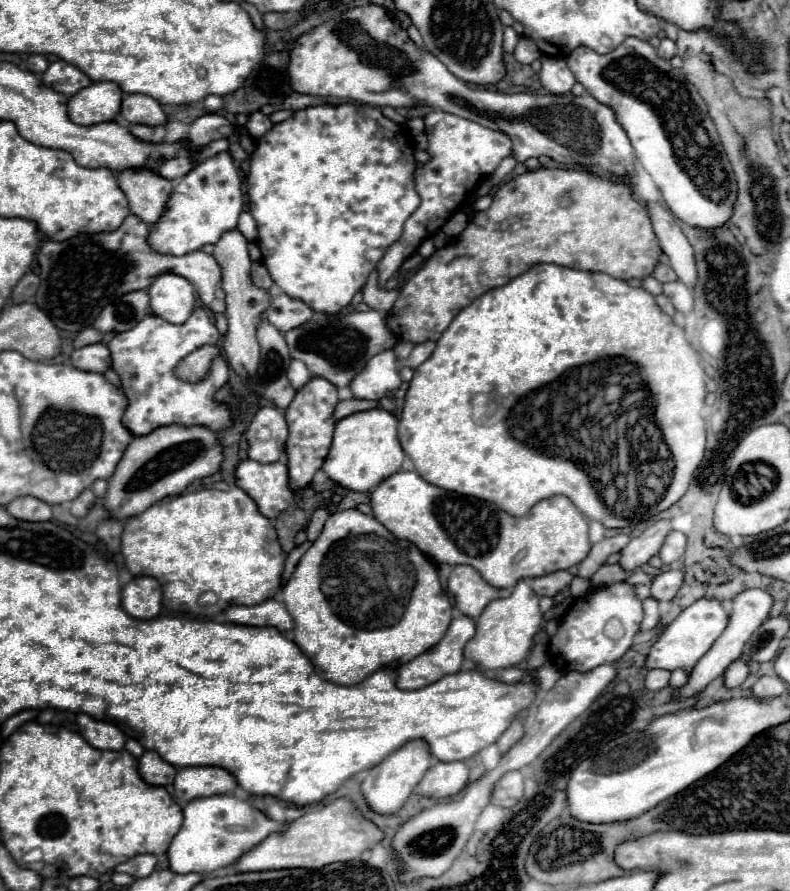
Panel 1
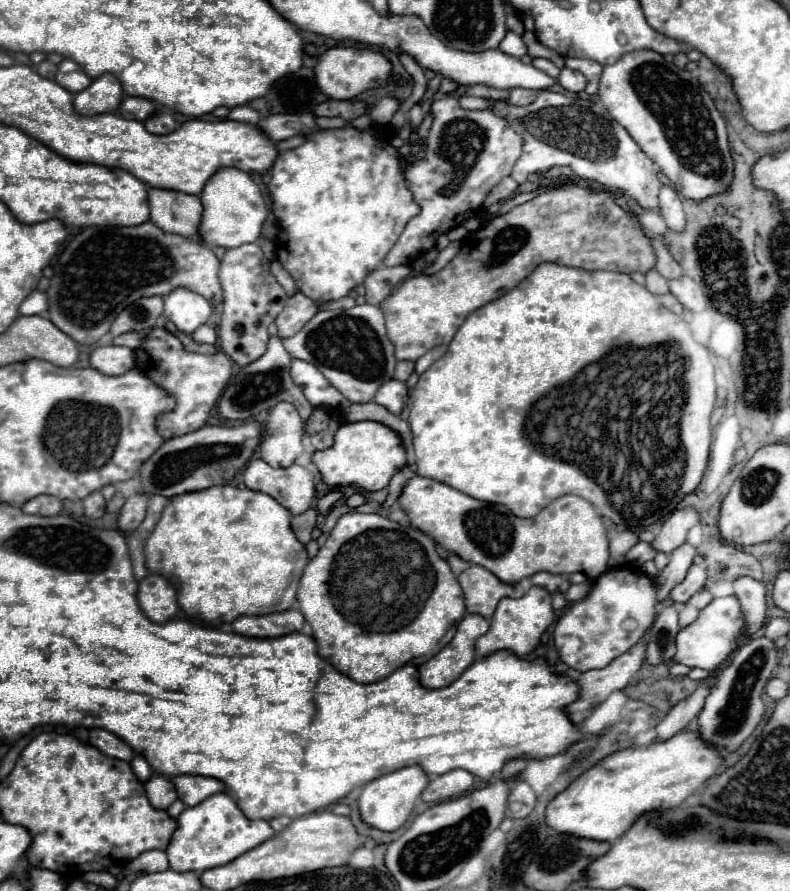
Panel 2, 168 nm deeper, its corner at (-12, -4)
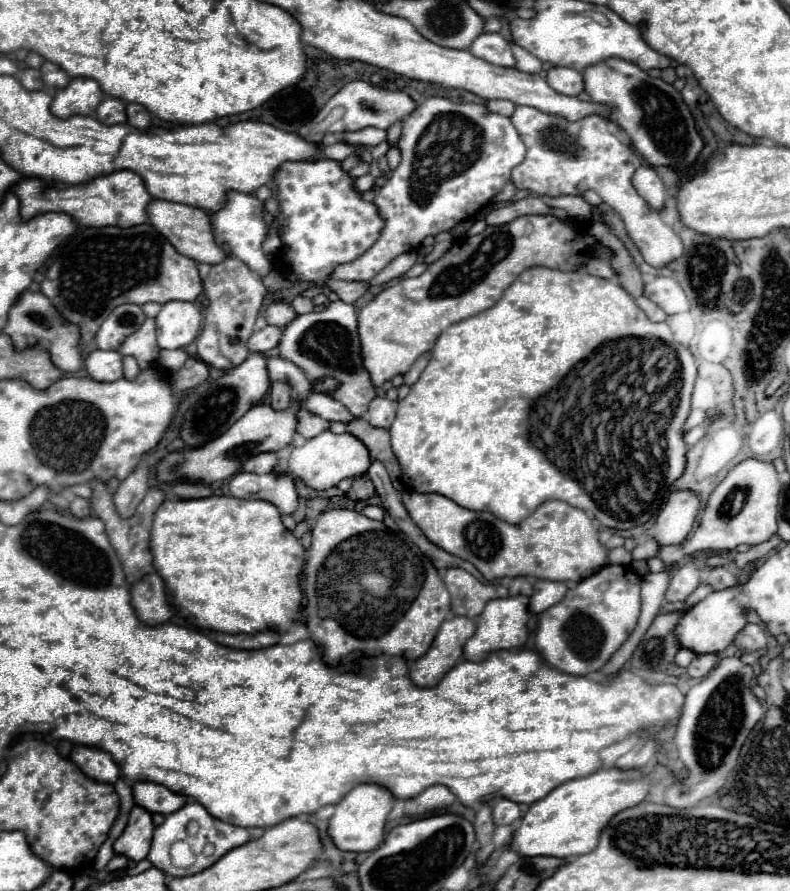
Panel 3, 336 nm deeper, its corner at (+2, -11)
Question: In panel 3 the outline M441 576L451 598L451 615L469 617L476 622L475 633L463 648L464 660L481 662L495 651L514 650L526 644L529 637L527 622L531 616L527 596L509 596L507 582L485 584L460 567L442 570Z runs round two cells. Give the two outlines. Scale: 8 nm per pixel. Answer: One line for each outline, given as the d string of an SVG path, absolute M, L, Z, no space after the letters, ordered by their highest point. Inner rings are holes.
M460 567L442 570L441 576L451 598L451 615L475 620L488 601L509 596L507 582L485 584Z
M514 595L488 601L481 614L475 618L476 630L473 637L465 643L463 659L481 662L495 651L514 650L523 647L529 637L527 622L531 614L528 605L529 598L525 595Z

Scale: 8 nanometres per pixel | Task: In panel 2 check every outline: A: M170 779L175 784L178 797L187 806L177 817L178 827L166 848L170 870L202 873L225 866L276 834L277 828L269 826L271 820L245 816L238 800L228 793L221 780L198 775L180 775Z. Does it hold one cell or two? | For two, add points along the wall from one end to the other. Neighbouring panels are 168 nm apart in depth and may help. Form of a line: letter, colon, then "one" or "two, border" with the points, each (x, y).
A: two, border (226, 791), (215, 792), (195, 805), (187, 807)

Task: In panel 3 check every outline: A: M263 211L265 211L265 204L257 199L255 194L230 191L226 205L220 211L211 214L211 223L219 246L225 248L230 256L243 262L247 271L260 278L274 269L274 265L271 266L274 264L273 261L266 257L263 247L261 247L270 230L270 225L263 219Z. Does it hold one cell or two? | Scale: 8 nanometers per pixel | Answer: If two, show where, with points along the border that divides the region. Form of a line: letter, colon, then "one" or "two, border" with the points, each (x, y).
A: one

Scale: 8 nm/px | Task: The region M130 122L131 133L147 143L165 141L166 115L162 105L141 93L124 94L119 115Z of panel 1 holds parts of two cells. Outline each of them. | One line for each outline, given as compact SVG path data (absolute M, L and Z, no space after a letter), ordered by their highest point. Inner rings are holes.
M141 93L124 94L120 114L130 124L160 126L167 123L162 105L151 96Z
M131 124L130 126L131 133L139 140L144 140L147 143L162 143L165 141L165 125Z

